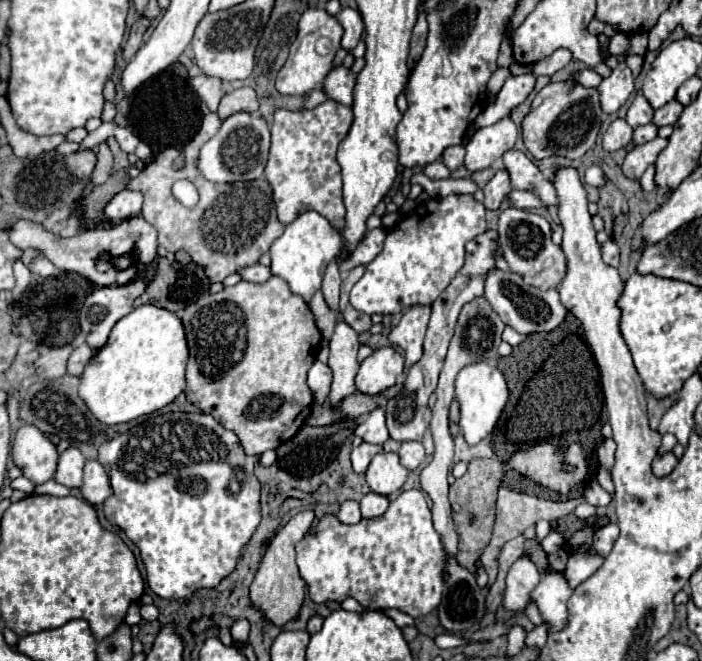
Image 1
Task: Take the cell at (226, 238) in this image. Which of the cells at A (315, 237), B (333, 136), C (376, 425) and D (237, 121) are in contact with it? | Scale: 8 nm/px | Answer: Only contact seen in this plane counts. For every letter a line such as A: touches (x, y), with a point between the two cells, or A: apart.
A: touches (276, 238)
B: touches (274, 200)
C: apart
D: touches (213, 181)

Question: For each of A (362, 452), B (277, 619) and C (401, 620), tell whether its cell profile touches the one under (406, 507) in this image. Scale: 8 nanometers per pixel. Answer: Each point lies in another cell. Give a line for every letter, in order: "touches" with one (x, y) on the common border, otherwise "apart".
A: apart
B: touches (296, 562)
C: touches (401, 611)

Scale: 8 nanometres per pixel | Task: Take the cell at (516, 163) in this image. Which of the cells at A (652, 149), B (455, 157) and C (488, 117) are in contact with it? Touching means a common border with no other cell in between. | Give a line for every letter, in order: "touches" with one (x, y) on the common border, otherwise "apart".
A: apart
B: apart
C: apart

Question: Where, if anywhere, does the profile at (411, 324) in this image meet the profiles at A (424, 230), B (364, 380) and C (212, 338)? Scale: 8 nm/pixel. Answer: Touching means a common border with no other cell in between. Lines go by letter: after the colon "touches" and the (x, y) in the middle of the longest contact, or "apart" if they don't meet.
A: touches (418, 304)
B: touches (400, 351)
C: apart

